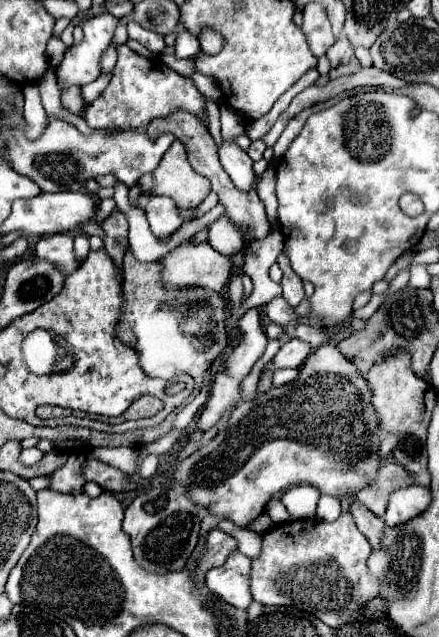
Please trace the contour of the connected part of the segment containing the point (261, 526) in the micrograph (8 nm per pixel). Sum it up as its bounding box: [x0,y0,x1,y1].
[247,513,279,534]

